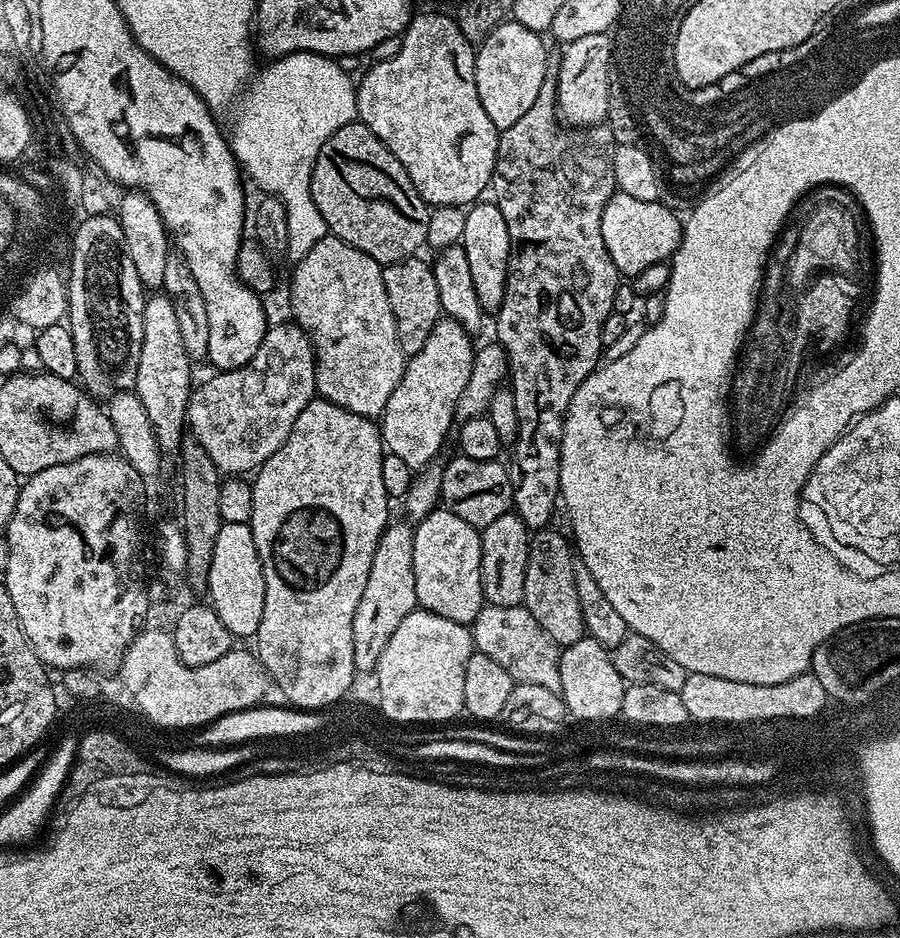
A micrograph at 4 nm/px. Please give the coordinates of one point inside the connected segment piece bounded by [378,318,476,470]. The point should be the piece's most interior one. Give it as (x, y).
(417, 419)

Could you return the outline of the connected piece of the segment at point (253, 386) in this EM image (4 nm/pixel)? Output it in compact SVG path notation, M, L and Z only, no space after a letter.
M287 322L288 324L273 323L265 332L262 342L258 346L258 354L254 354L251 364L242 366L241 368L231 368L229 372L217 371L216 376L212 376L209 380L204 380L195 385L192 389L192 396L188 400L188 419L186 421L187 431L200 443L202 450L206 450L206 454L210 454L210 462L214 462L214 466L222 474L248 474L255 473L257 468L262 465L276 453L276 451L284 445L286 438L290 434L290 430L294 426L294 422L298 418L298 414L302 414L302 410L306 410L306 406L317 395L316 391L316 349L308 334L300 328L295 322Z

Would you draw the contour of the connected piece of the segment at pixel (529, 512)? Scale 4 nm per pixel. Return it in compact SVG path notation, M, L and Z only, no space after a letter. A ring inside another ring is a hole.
M545 78L542 88L538 90L538 98L534 98L534 106L514 122L514 126L503 129L499 133L500 141L496 151L496 165L492 171L492 182L490 185L491 199L502 210L502 218L506 218L506 234L510 234L510 254L508 255L508 289L502 298L502 306L494 313L496 320L496 336L501 348L504 349L506 357L506 372L512 381L510 387L514 394L514 406L518 414L518 434L515 444L511 445L512 464L514 469L514 483L512 485L512 506L517 516L522 518L522 522L529 530L539 530L549 527L553 523L552 511L558 508L560 500L560 439L564 429L564 418L568 414L568 408L574 398L574 390L582 386L582 382L591 372L595 372L598 361L602 356L602 322L612 310L614 302L614 290L622 282L622 277L616 271L614 262L606 250L606 242L602 242L602 210L606 210L606 202L610 202L613 192L617 191L614 170L612 169L612 149L609 143L610 136L603 127L592 126L587 130L569 131L569 136L560 133L562 129L561 121L558 119L556 111L556 81L552 78Z

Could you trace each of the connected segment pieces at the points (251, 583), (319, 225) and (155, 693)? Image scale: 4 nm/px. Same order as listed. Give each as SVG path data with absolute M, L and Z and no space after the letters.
M221 523L218 542L214 542L214 558L208 571L207 592L210 607L216 611L218 618L222 618L222 626L226 626L226 630L230 630L233 637L255 637L262 622L262 606L266 602L266 582L262 574L262 562L254 546L251 523Z
M291 52L289 56L277 56L260 72L252 84L248 97L240 104L240 113L232 124L230 147L232 155L243 175L248 176L261 189L261 193L277 196L286 208L286 230L288 231L289 261L301 260L323 236L329 235L328 224L318 214L310 194L310 178L314 158L318 150L334 130L353 123L356 115L356 90L354 80L335 59L320 56L316 52Z
M141 631L125 650L118 666L125 669L128 687L136 693L137 700L144 705L148 715L172 724L177 730L196 730L211 724L219 716L255 708L267 694L268 684L270 688L268 672L255 651L248 649L247 652L236 646L218 658L218 662L191 668L178 658L178 650L167 631Z

